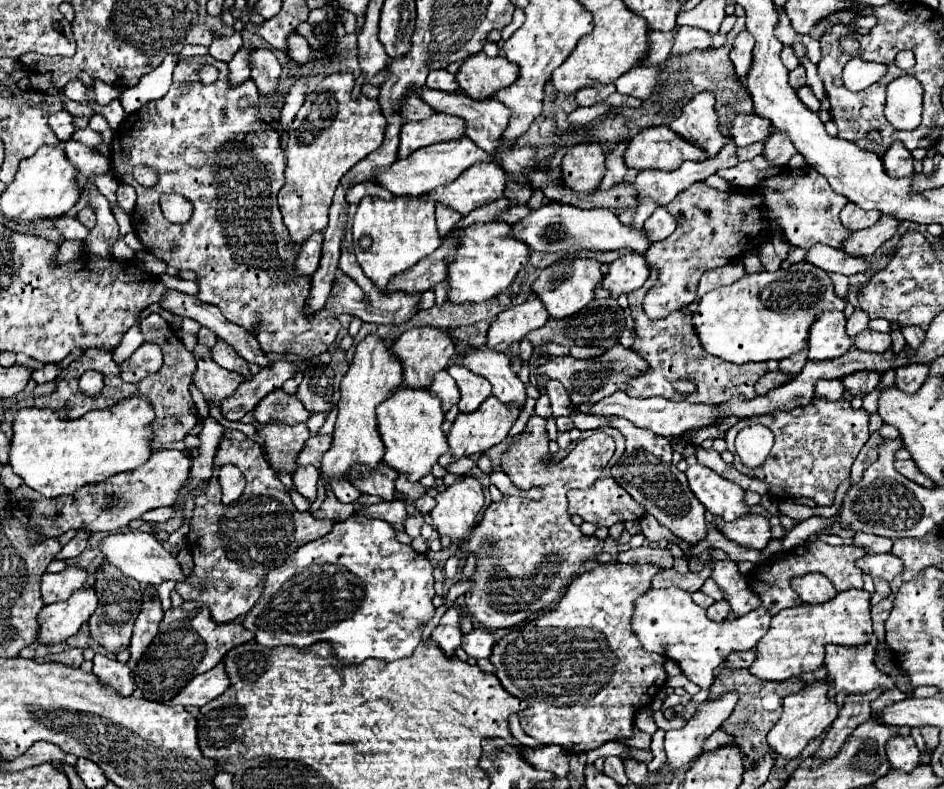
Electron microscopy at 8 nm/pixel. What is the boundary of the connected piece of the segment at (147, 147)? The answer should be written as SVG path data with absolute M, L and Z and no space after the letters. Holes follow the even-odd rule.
M212 55L204 57L186 57L180 59L176 65L176 79L170 87L170 91L158 99L146 103L140 111L130 113L126 121L118 127L114 133L112 145L110 145L110 169L114 177L120 183L132 185L136 189L136 207L132 211L132 227L136 231L136 237L142 241L144 249L152 253L154 257L162 259L166 265L176 269L192 269L196 273L198 283L198 299L202 303L216 305L222 309L222 315L246 331L252 331L254 325L258 325L256 339L264 353L292 353L306 357L306 353L320 355L328 351L328 347L334 343L336 337L328 337L338 333L340 313L350 313L354 317L360 317L368 323L382 323L382 325L400 325L410 321L418 313L418 301L422 293L378 293L378 289L372 289L368 297L360 293L358 283L350 279L346 273L338 273L334 279L330 297L326 305L316 311L314 315L304 313L306 301L310 297L310 277L308 275L296 275L294 263L296 263L296 249L286 233L286 227L282 225L282 215L276 203L276 195L280 187L284 185L284 151L280 145L280 135L270 129L266 121L260 119L258 109L258 89L252 79L232 85L228 79L228 65L224 61L214 59ZM200 65L214 65L220 71L220 77L212 85L198 83L196 71ZM266 143L266 165L260 161L258 153L262 145ZM134 167L150 167L156 171L158 181L152 187L140 185L132 171ZM166 193L180 193L194 205L194 213L188 223L174 225L164 219L160 209L160 197Z

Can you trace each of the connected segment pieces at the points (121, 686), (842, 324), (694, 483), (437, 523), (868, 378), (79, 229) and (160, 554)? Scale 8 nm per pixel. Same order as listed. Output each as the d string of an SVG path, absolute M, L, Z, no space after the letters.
M96 653L94 657L94 675L100 679L102 685L112 687L118 695L126 697L134 691L134 681L126 663L120 663L108 655Z
M842 311L820 313L810 329L808 359L838 359L850 349L850 339L846 335L846 317Z
M694 463L686 469L688 485L692 493L698 497L698 501L714 515L722 515L722 519L738 519L740 515L746 515L750 509L744 505L744 489L740 489L736 483L716 475L712 469Z
M466 477L466 481L454 483L438 493L436 501L430 513L434 529L440 537L450 537L452 543L460 543L478 523L484 507L482 485L474 477Z
M856 371L850 377L844 377L844 397L854 397L854 395L864 395L870 393L878 381L880 381L880 373L878 371Z
M58 217L58 219L54 219L54 225L62 231L64 239L68 239L68 241L80 241L80 243L84 243L86 237L88 237L88 229L78 219Z
M122 531L122 533L108 535L100 543L100 551L102 551L106 563L118 567L126 577L132 577L142 585L160 585L164 581L182 581L182 579L186 579L180 571L180 565L178 565L176 557L172 557L150 533Z

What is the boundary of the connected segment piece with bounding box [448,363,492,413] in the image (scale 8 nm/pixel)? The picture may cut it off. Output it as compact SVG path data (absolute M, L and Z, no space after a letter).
M454 363L448 367L448 373L454 377L454 381L460 389L460 401L458 401L460 411L470 413L470 411L478 409L482 405L482 401L492 395L492 385L488 383L488 379L474 375L464 365Z

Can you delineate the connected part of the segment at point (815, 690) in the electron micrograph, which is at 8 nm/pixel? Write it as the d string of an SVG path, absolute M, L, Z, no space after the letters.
M826 681L812 683L806 689L802 689L802 693L794 693L794 695L784 697L782 707L784 707L782 717L768 731L768 745L776 755L780 755L784 759L796 759L804 751L808 741L820 737L832 725L832 721L838 717L836 703L826 697Z

